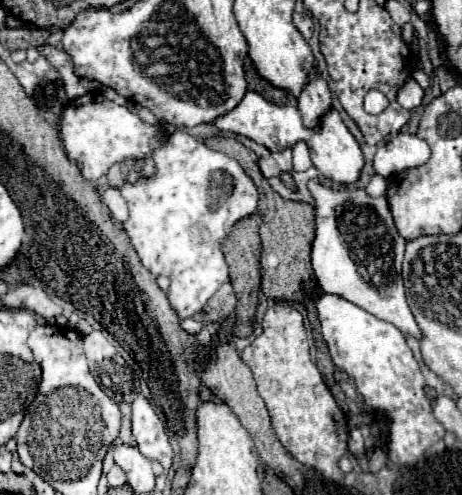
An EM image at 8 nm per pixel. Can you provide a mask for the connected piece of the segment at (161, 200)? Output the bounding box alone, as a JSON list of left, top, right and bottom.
[122,130,258,320]

